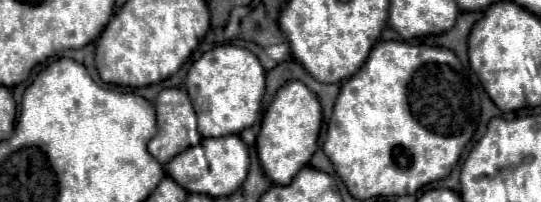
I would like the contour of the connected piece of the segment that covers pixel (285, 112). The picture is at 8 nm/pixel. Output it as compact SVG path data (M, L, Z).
M291 81L283 85L269 109L263 115L261 131L257 135L257 153L263 173L275 185L289 185L299 169L309 165L309 159L317 151L317 137L321 129L321 105L313 91L309 91L301 81Z

